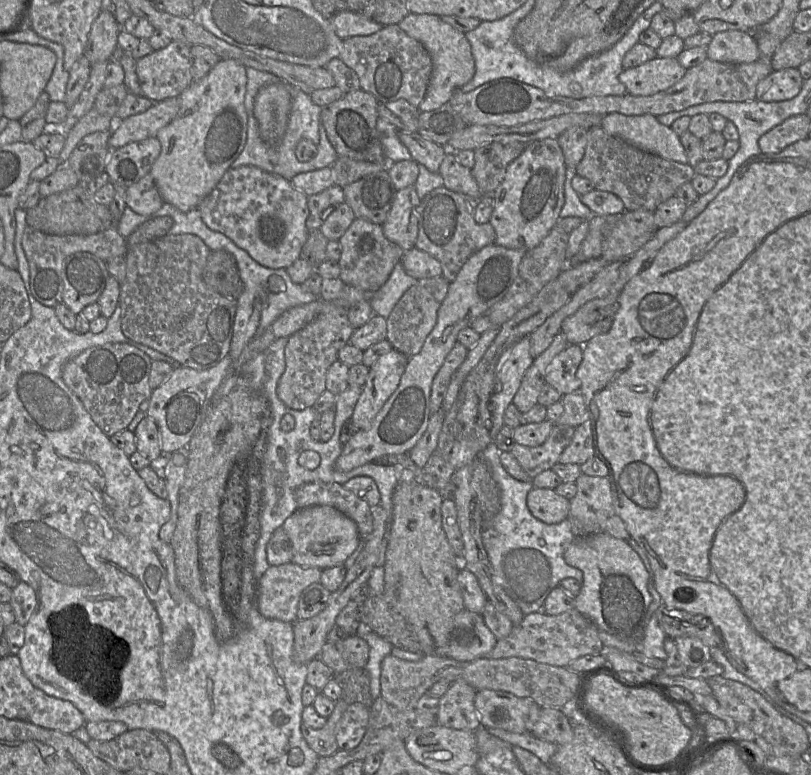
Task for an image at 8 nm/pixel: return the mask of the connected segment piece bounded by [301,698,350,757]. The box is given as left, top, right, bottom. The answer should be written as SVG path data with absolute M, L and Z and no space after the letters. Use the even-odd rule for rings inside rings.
M344 698L336 701L332 714L320 729L314 729L302 723L301 733L309 747L319 757L331 756L339 750L336 741L336 726L349 705Z

